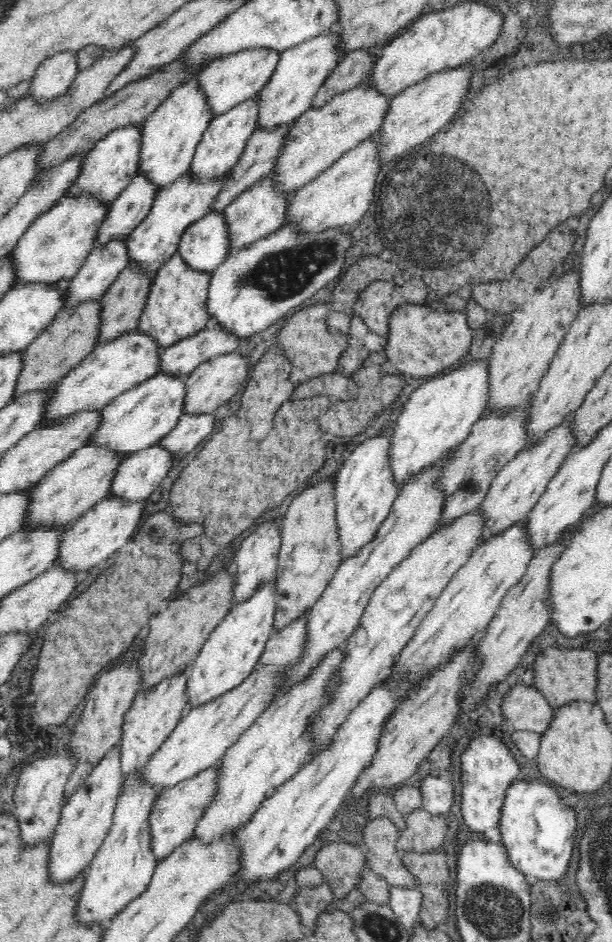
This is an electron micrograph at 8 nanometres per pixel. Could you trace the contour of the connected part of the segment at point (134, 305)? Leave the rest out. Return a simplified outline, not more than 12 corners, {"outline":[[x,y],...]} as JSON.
{"outline":[[128,264],[99,299],[97,344],[137,328],[154,272]]}

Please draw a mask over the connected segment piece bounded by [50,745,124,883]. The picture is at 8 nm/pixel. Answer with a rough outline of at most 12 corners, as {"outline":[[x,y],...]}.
{"outline":[[114,745],[66,799],[51,837],[56,883],[86,871],[120,788]]}

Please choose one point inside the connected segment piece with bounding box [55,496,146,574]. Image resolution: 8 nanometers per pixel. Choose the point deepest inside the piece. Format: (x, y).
(106, 528)

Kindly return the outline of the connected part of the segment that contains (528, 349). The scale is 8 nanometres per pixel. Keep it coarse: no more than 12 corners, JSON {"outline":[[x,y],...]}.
{"outline":[[582,270],[516,307],[492,347],[486,410],[520,406],[582,307]]}

